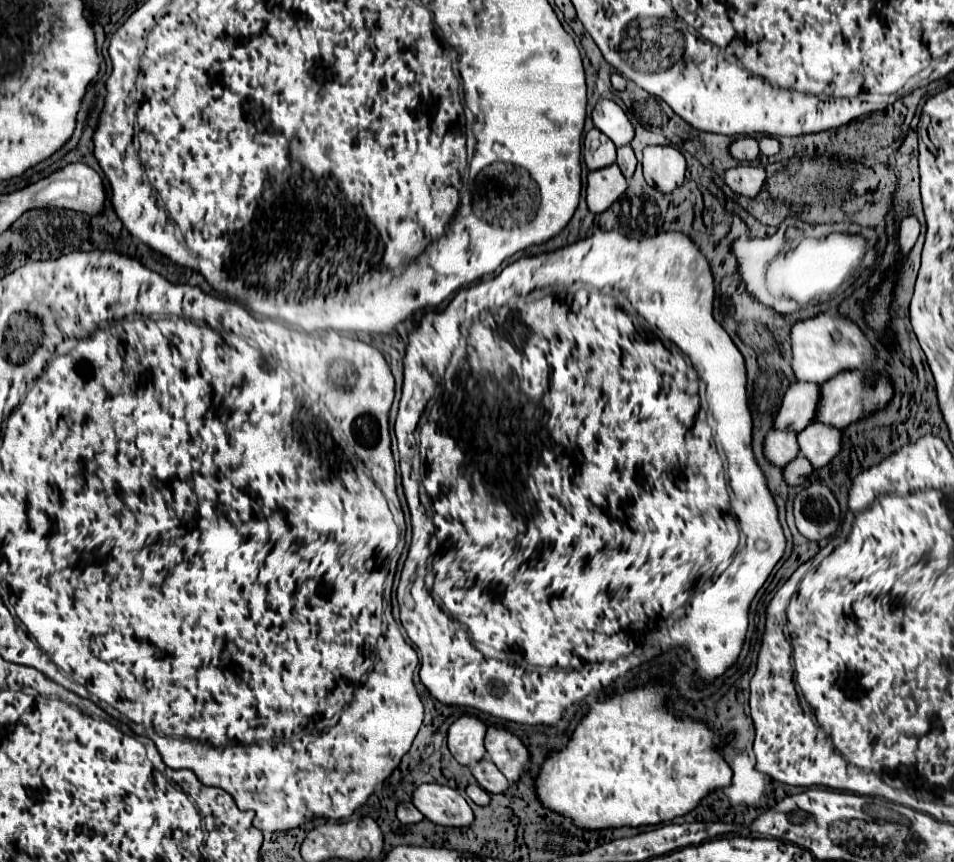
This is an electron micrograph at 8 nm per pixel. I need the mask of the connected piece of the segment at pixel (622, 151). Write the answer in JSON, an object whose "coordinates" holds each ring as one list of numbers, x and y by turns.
{"coordinates":[[629,145,617,149,617,165,619,165,621,173,625,173,627,179,633,175,635,165,637,165,637,159,635,159,635,153,633,153,633,149]]}

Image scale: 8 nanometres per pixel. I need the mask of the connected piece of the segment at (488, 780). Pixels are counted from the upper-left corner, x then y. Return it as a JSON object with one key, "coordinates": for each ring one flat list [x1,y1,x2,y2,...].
{"coordinates":[[483,757,477,765,473,765,469,769,471,769,475,781,479,783,479,787,485,789,487,793,503,793,509,787,509,781,493,765,493,761,489,761,489,757]]}

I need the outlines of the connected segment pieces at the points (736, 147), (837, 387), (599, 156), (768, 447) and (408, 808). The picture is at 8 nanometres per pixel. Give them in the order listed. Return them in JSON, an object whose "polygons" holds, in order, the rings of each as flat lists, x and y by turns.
{"polygons":[[[741,137,729,145,729,155,737,161,755,161,759,157,759,143,755,137]],[[841,371,839,375,821,383,821,401,817,401,817,421,815,423,843,429,849,423,853,423,877,409,883,409,891,397,893,397,893,387,891,387,891,379,887,375,877,377,875,385,871,385,867,381,867,377,859,371]],[[591,129,583,141,583,159,589,171,597,171,615,163,615,145,599,129]],[[769,431,763,439,763,453,771,465,783,467,797,457,799,447,795,431]],[[399,803,399,805,397,805,397,819,407,825,407,823,417,823,417,821,421,821,423,815,421,815,411,803]]]}

